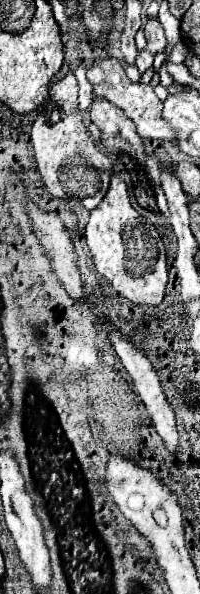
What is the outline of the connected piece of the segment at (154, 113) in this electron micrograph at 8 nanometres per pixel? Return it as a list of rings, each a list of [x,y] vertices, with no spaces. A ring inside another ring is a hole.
[[[106,58],[99,61],[97,65],[93,65],[87,71],[87,79],[93,85],[93,93],[99,97],[109,99],[111,103],[115,103],[119,109],[125,111],[125,115],[135,123],[137,131],[141,137],[149,137],[149,139],[165,139],[165,141],[173,141],[173,131],[169,129],[169,125],[165,125],[162,118],[163,101],[155,95],[153,87],[150,84],[133,83],[126,75],[123,66],[114,58]]]

